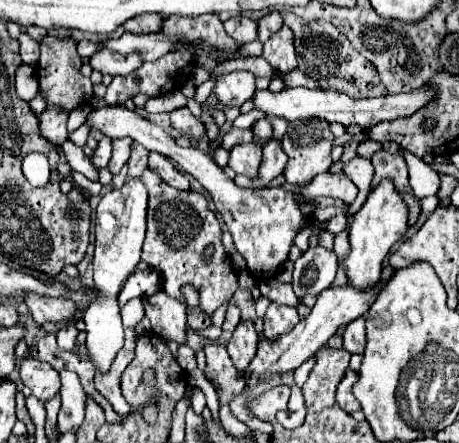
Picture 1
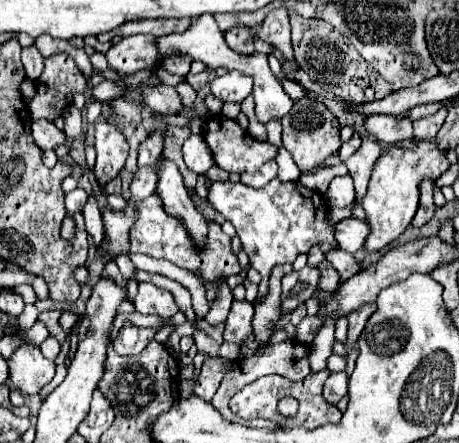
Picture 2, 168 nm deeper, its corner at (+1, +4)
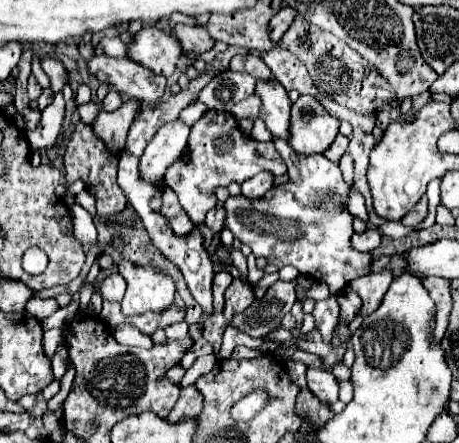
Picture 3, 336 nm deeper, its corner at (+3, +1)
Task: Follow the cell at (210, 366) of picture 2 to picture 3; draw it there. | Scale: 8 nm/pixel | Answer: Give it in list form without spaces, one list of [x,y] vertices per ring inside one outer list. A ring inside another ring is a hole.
[[[187,385],[183,387],[181,391],[181,397],[179,401],[175,403],[173,411],[169,413],[169,421],[177,421],[177,419],[183,419],[183,417],[197,417],[203,409],[203,395],[201,391],[195,387],[195,385]]]

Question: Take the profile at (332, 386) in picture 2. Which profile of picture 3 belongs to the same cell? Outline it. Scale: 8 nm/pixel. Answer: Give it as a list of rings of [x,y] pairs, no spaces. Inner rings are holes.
[[[307,369],[307,387],[323,401],[323,403],[335,403],[339,399],[339,381],[335,375],[327,369]]]

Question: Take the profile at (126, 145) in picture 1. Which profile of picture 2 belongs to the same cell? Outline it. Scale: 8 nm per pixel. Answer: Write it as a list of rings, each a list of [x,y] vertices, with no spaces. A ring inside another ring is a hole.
[[[107,120],[95,122],[95,150],[97,150],[97,164],[95,164],[95,178],[99,188],[105,188],[123,168],[129,144],[121,130],[117,130]]]

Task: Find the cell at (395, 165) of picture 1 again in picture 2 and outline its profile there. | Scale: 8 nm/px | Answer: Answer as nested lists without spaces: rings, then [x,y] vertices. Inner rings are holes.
[[[423,182],[421,184],[421,200],[419,200],[419,208],[417,208],[417,214],[415,214],[415,218],[413,218],[413,222],[411,222],[411,226],[415,226],[415,228],[421,228],[423,224],[427,224],[431,218],[433,218],[433,214],[435,214],[435,204],[433,204],[433,182]]]

